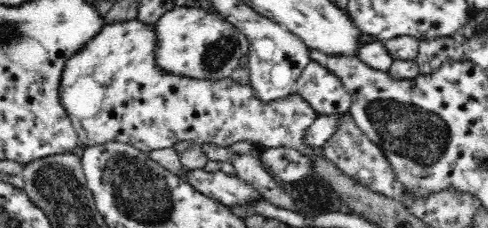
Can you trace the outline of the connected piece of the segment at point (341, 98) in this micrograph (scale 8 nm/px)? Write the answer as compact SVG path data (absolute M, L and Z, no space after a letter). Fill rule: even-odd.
M312 60L295 83L296 93L319 114L345 114L352 105L343 81L324 65Z

